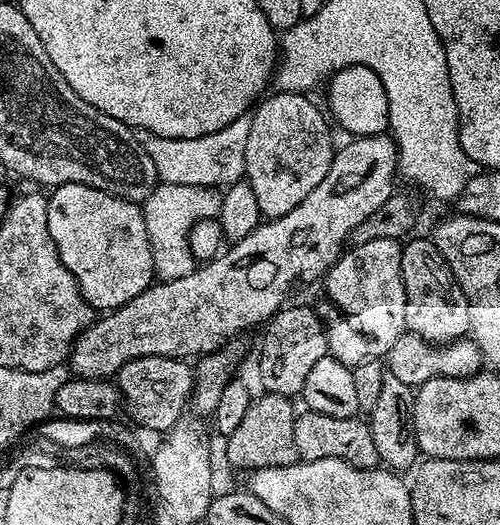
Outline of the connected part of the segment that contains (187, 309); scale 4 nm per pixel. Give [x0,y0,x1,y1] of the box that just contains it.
[68,133,398,381]

